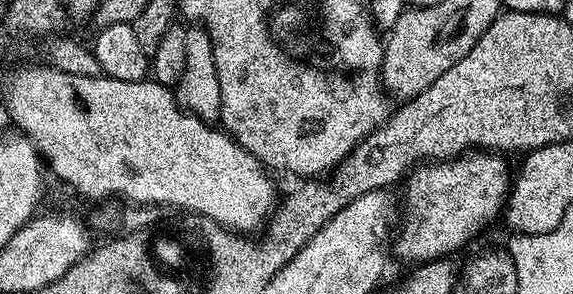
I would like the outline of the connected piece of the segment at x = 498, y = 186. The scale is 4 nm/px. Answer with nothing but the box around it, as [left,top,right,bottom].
[398,153,512,261]

